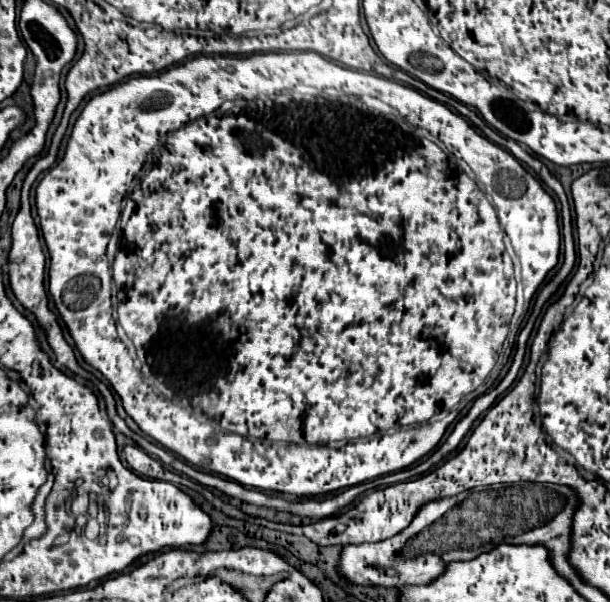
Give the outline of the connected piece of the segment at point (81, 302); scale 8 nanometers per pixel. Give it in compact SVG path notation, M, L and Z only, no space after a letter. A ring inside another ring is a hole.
M308 51L308 53L260 53L260 55L250 55L250 57L224 57L224 55L222 55L222 57L220 57L220 55L214 55L214 57L208 57L208 55L202 55L202 57L192 57L192 59L188 59L188 61L184 61L184 63L180 63L180 65L176 65L176 67L172 67L172 69L166 69L166 71L162 71L162 73L156 73L156 75L140 75L140 77L132 77L132 79L128 79L128 81L122 81L122 83L118 83L118 85L114 85L114 87L110 87L110 89L106 89L106 91L102 91L102 93L98 93L98 95L94 95L94 97L92 97L92 99L90 99L90 101L88 101L88 103L86 103L86 107L84 107L84 109L82 109L82 113L80 113L80 117L78 117L78 119L76 119L76 123L74 123L74 127L72 127L72 133L70 133L70 139L68 139L68 145L66 145L66 153L64 153L64 157L62 157L62 161L60 161L60 163L58 163L58 165L56 165L56 167L52 167L52 169L50 169L50 171L48 171L48 173L46 173L46 175L44 175L44 177L42 177L42 181L40 181L40 183L38 183L38 187L36 187L36 211L38 211L38 217L40 217L40 229L42 229L42 237L44 237L44 241L46 241L46 247L48 247L48 253L50 253L50 269L48 269L48 277L50 277L50 283L48 283L48 291L50 291L50 297L52 297L52 299L54 299L54 305L56 305L56 311L58 311L58 313L60 313L60 317L62 317L62 321L64 321L64 325L66 325L66 327L68 327L68 331L70 331L70 337L72 337L72 339L74 339L74 345L76 345L76 349L78 349L78 351L80 351L80 355L82 355L82 357L84 357L84 361L86 361L86 363L88 363L88 365L92 365L92 367L94 367L94 369L98 369L98 371L100 371L100 373L102 373L102 375L104 375L104 379L106 379L106 381L108 381L108 383L110 383L110 387L112 387L112 389L114 389L114 391L116 391L116 393L118 393L118 395L120 395L120 399L122 399L122 407L124 407L124 411L126 411L126 413L128 413L128 415L130 415L130 417L132 417L132 419L134 419L134 421L136 421L136 425L138 425L138 427L140 427L140 429L142 429L142 433L146 433L146 435L148 435L148 437L152 437L152 439L154 439L154 441L158 441L158 443L160 443L160 445L162 445L162 447L164 447L164 449L168 449L168 451L172 451L172 453L176 453L176 455L178 455L178 457L182 457L182 459L184 459L184 461L186 461L186 463L190 463L190 465L194 465L194 467L200 467L200 469L206 469L206 471L210 471L210 473L216 473L216 475L224 475L224 477L228 477L228 479L232 479L232 481L238 481L238 483L240 483L240 485L244 485L244 487L256 487L256 489L266 489L266 491L278 491L278 493L290 493L290 495L296 495L296 497L302 497L302 495L324 495L324 493L330 493L330 491L338 491L338 489L344 489L344 487L352 487L352 485L358 485L358 483L364 483L364 481L370 481L370 479L376 479L376 477L380 477L380 475L386 475L386 473L394 473L394 471L402 471L402 469L406 469L406 467L410 467L410 465L414 465L414 463L416 463L416 461L420 461L420 459L422 459L422 457L424 457L424 455L428 455L428 453L430 453L430 451L432 451L432 449L434 449L434 447L436 447L436 445L438 445L438 443L440 443L440 439L442 439L442 437L444 437L444 433L446 433L446 429L448 429L448 425L450 425L450 423L452 423L452 421L454 421L454 419L456 419L456 417L458 417L458 413L460 413L460 411L462 411L462 407L464 407L464 405L466 405L466 403L464 403L464 401L460 401L460 399L462 399L462 397L464 397L464 395L468 395L468 393L472 393L472 391L474 391L474 389L478 389L478 387L480 387L480 385L482 385L482 383L484 383L484 381L486 381L486 377L488 377L488 375L490 375L490 371L492 371L492 367L494 367L494 363L496 363L496 359L498 359L498 355L500 355L500 351L502 351L502 343L503 343L503 345L504 345L504 342L510 342L510 341L506 341L506 339L507 339L507 337L508 337L508 333L509 333L509 324L510 324L510 322L511 322L511 321L512 321L512 320L513 320L513 321L515 321L515 322L517 322L517 324L518 324L518 325L516 325L516 326L517 326L517 327L519 327L519 330L520 330L520 324L521 324L521 322L522 322L522 319L523 319L523 317L524 317L524 313L525 313L525 310L515 310L515 305L516 305L516 279L515 279L515 278L514 278L514 265L513 265L513 262L512 262L512 259L510 259L510 255L508 255L508 253L506 253L506 247L504 247L504 231L502 231L502 229L498 229L498 219L500 219L500 223L502 223L502 225L506 225L506 235L508 235L508 237L510 237L510 241L512 241L512 245L514 245L514 251L516 251L516 255L518 255L518 257L520 257L520 263L522 263L522 285L524 285L524 299L526 299L526 303L530 303L530 299L532 299L532 295L534 295L534 293L536 293L536 291L538 291L538 287L540 287L540 285L542 285L542 281L544 281L544 279L546 279L546 275L548 275L548 273L550 273L550 271L552 271L552 269L554 269L554 267L556 267L556 263L558 263L558 253L560 253L560 227L558 227L558 213L556 213L556 205L554 205L554 199L552 199L552 197L550 197L550 195L548 195L548 193L546 193L546 191L544 191L544 187L542 187L542 185L540 185L540 181L538 181L538 179L536 179L536 177L534 177L534 175L532 175L532 173L530 173L530 171L528 171L528 169L526 169L526 167L524 167L524 165L522 165L522 163L520 163L520 161L518 161L518 159L514 159L514 157L512 157L512 153L508 153L508 151L504 151L504 149L502 149L502 147L498 147L498 145L494 145L494 143L492 143L492 141L488 141L488 139L486 139L486 137L482 137L482 135L478 135L478 132L477 132L477 131L476 131L476 129L475 129L475 128L474 128L474 127L473 127L473 126L472 126L472 125L471 125L471 126L470 126L470 123L469 123L469 122L468 122L468 121L467 121L467 120L466 120L466 119L462 119L462 117L460 117L460 115L456 115L456 113L452 113L452 111L450 111L450 109L448 109L448 107L444 107L444 105L442 105L442 103L438 103L438 101L434 101L434 99L430 99L430 97L426 97L426 95L422 95L422 93L418 93L418 91L416 91L416 89L412 89L412 87L406 87L406 85L402 85L402 83L396 83L396 81L390 81L390 79L384 79L384 77L380 77L380 75L372 75L372 73L362 73L362 71L354 71L354 69L348 69L348 67L340 67L340 65L336 65L336 63L334 63L334 61L330 61L330 59L326 59L326 57L322 57L322 55L318 55L318 53L312 53L312 51ZM296 85L310 85L310 87L316 87L316 89L326 89L326 87L334 87L334 89L326 89L326 91L318 91L318 93L314 93L314 95L302 95L302 93L284 93L284 95L278 95L278 97L258 97L258 101L232 101L232 99L250 99L250 97L252 97L252 95L258 95L258 93L280 93L280 91L284 91L284 89L292 89L292 87L296 87ZM354 95L372 95L372 97L376 97L376 99L380 99L380 101L384 101L384 103L388 103L388 105L392 105L392 107L396 107L396 109L398 109L398 111L400 111L400 113L402 113L402 115L404 115L404 117L406 117L406 119L408 119L408 121L410 121L410 123L412 123L412 125L408 125L408 121L406 121L406 119L404 119L404 117L400 117L400 115L394 115L394 113L386 113L386 117L384 117L384 111L378 111L378 109L370 109L370 107L368 107L368 105L364 105L364 103L362 103L362 101L360 101L360 97L354 97ZM418 127L424 127L424 129L426 129L426 131L428 131L428 133L432 133L432 135L436 135L436 137L440 137L440 139L442 139L442 141L444 141L444 145L446 145L446 151L448 151L448 153L446 153L446 151L442 151L442 149L440 149L440 147L438 147L438 145L436 145L436 143L432 143L432 141L430 141L430 139L426 139L426 137L424 137L424 135L422 135L422 133L420 133L420 129L418 129ZM148 153L152 153L152 157L154 157L154 161L152 161L152 167L150 167L150 169L146 169L146 175L144 175L144 177L142 177L142 181L136 181L136 185L134 185L134 191L130 191L130 195L128 195L128 197L126 197L126 196L125 196L125 195L126 195L126 189L128 189L128 185L130 185L130 181L132 181L132 179L134 179L134 178L135 178L135 177L136 177L136 176L137 176L137 175L138 175L138 173L139 173L139 172L140 172L140 171L141 171L141 169L142 169L142 165L144 165L144 157L146 157L146 155L148 155ZM456 157L458 157L458 159L464 159L464 161L466 161L466 163L468 163L468 165L470 165L470 167L472 167L472 171L474 171L474 173L476 173L476 177L478 177L478 181L482 181L482 185L486 185L486 193L490 193L490 197L492 197L492 203L494 203L494 207L496 207L496 211L498 211L498 217L494 217L494 207L492 207L492 205L490 205L490 201L488 201L488 199L486 199L486 195L484 195L484 193L482 193L482 191L480 191L480 187L478 187L478 185L476 185L476 181L474 181L474 179L470 179L470 177L468 177L468 175L466 175L466 173L464 173L464 171L462 171L462 169L460 169L460 165L458 165L458 161L456 161ZM119 218L120 218L120 229L122 229L122 239L124 239L124 241L122 241L122 243L120 243L120 249L118 249L118 251L116 251L116 257L114 257L114 273L111 273L111 264L110 264L110 262L109 262L109 260L108 260L108 259L106 259L106 245L108 245L108 237L110 237L110 235L112 235L112 231L114 231L114 229L115 229L115 227L116 227L116 225L117 225L117 223L118 223L118 221L119 221ZM112 279L116 279L116 287L118 287L118 299L120 299L120 303L118 303L118 323L120 323L120 325L122 325L122 329L124 329L124 331L126 331L126 335L128 335L128 337L130 337L130 339L129 339L129 338L125 338L125 339L118 339L118 333L116 333L116 323L114 323L114 319L112 319L112 313L110 313L110 309L112 309L112 302L111 302L111 282L112 282ZM240 333L246 333L246 341L250 341L250 343L232 343L232 341L234 341L234 337L236 337L236 335L240 335ZM137 351L138 351L138 353L140 353L140 357L144 357L144 359L146 359L146 363L148 363L148 367L150 367L150 371L152 371L152 375L154 375L154 377L156 377L156 381L158 381L158 383L164 383L164 385L166 385L166 387L168 387L168 389L172 389L172 391L174 391L174 393L175 393L175 394L174 394L174 397L175 397L175 398L176 398L176 399L177 399L177 397L180 397L180 399L188 399L188 403L186 403L186 407L184 407L184 409L182 409L182 407L178 407L178 405L174 405L174 403L170 403L170 401L158 401L158 397L154 397L154 393L152 393L152 389L150 389L150 387L148 387L148 385L146 385L146 382L147 382L147 379L146 379L146 380L145 380L145 379L144 379L144 381L142 381L142 375L140 375L140 377L138 377L138 375L136 375L136 368L137 368L137 369L138 369L138 370L140 370L140 369L142 369L142 368L140 368L140 367L138 367L138 366L141 366L141 365L142 365L142 364L141 364L141 363L140 363L140 360L139 360L139 359L138 359L138 357L137 357ZM280 353L294 353L294 357L284 357L284 359L280 359L280 357L278 357L278 355L280 355ZM190 413L192 413L192 415L194 415L194 417L196 417L196 415L198 415L198 413L200 413L200 417L202 417L202 421L210 421L210 425L212 425L212 427L218 427L218 423L220 423L220 421L222 421L222 425L226 425L226 429L214 429L214 433L210 433L210 425L208 425L208 423L200 423L200 421L198 421L198 419L194 419L194 417L192 417L192 415L190 415Z

